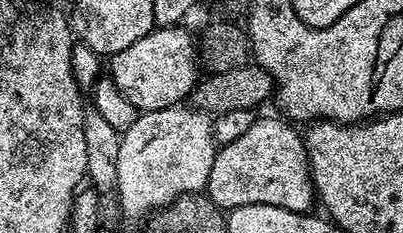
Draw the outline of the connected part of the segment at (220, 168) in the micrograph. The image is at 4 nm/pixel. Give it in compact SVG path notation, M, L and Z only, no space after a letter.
M257 116L256 122L234 143L217 148L206 192L219 209L231 211L239 205L269 205L295 213L311 210L314 186L301 130L296 130L299 128L283 116L275 116Z

